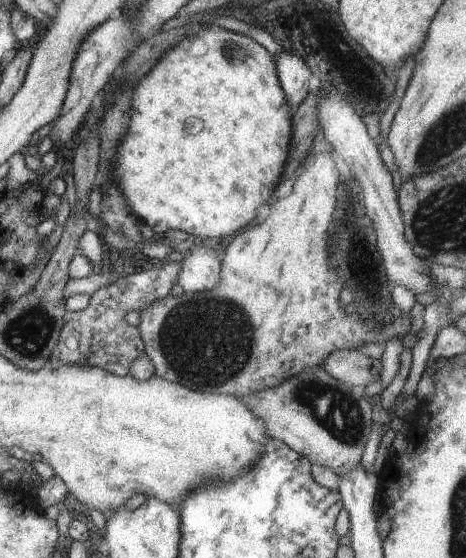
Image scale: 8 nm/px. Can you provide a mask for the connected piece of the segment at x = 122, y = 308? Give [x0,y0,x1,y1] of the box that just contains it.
[53,260,181,377]

